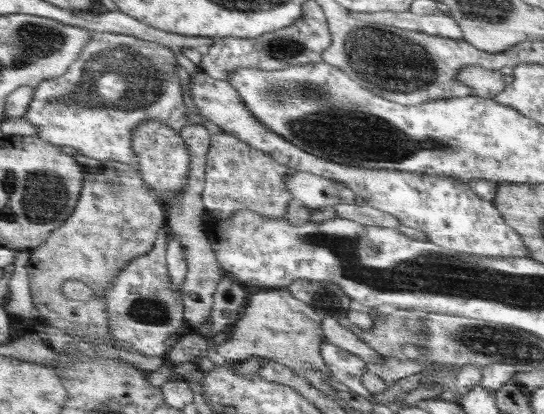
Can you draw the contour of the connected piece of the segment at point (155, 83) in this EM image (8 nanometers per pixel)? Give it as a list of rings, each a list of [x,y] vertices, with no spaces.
[[[90,32],[89,42],[82,48],[80,55],[62,76],[42,81],[34,90],[34,98],[22,116],[38,132],[36,136],[54,143],[54,146],[71,146],[77,152],[101,162],[116,161],[137,166],[138,159],[132,151],[134,128],[144,122],[160,122],[180,132],[189,124],[187,107],[176,75],[176,56],[173,49],[164,44],[142,40],[141,38],[113,33]]]

